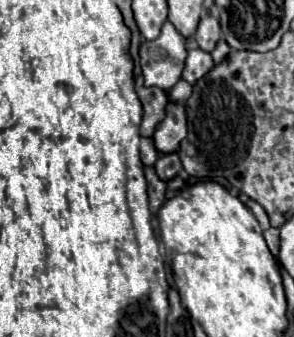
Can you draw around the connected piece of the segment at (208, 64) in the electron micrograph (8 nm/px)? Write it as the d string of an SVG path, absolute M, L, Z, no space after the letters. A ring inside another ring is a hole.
M191 47L189 49L189 55L187 55L187 61L185 61L185 67L183 67L183 79L189 83L189 85L195 85L203 75L207 75L211 69L215 67L213 59L209 53L205 51L199 51L199 47Z

